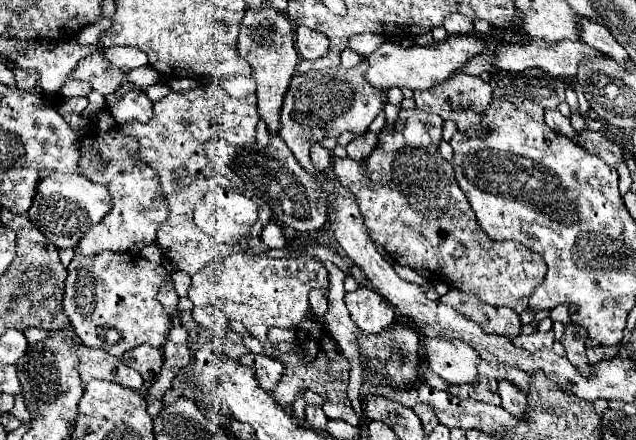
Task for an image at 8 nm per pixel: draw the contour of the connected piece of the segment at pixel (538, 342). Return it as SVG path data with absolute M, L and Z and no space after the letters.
M537 331L533 335L519 335L513 339L513 343L515 343L515 347L521 347L521 349L533 353L533 351L539 351L543 347L551 349L555 343L555 335L553 335L553 331L547 331L547 333Z

